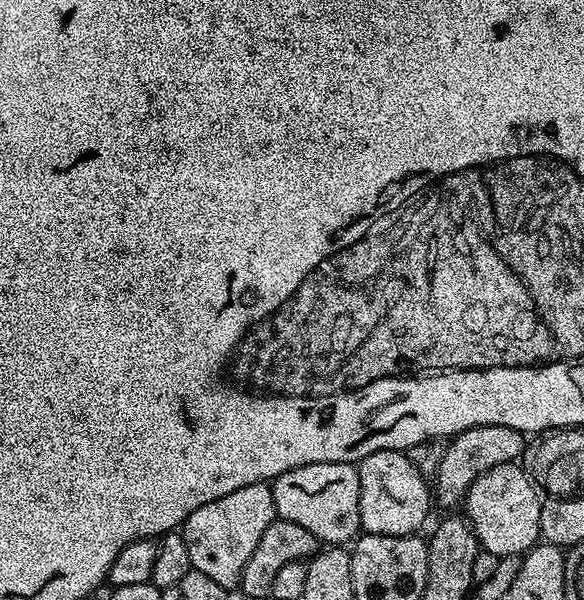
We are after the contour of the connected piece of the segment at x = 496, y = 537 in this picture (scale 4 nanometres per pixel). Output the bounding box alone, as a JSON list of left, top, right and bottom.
[463,463,542,558]

